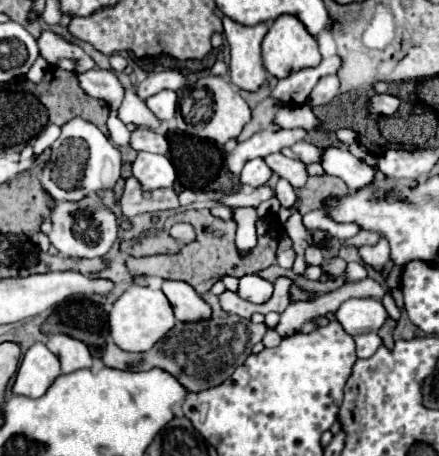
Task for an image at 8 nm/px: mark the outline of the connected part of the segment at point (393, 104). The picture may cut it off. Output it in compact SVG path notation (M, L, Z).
M376 94L368 100L368 112L370 118L380 118L380 116L392 116L400 108L400 98L392 94Z

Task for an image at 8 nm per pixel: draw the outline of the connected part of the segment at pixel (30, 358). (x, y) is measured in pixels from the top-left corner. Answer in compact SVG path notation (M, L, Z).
M34 344L22 358L22 364L16 374L12 392L28 398L44 396L50 384L62 374L58 356L54 356L44 344Z

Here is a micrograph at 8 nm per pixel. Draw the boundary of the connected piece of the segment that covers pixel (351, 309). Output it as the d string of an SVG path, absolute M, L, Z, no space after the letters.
M374 298L346 300L336 312L336 320L352 336L364 334L364 332L378 332L388 318L390 316L384 304Z

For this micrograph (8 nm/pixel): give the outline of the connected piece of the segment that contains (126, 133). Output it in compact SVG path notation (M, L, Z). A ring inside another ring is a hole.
M116 108L110 110L108 130L110 130L110 138L114 138L114 144L118 146L129 146L132 132L128 130L126 124L122 124L122 120L118 120L118 110Z

